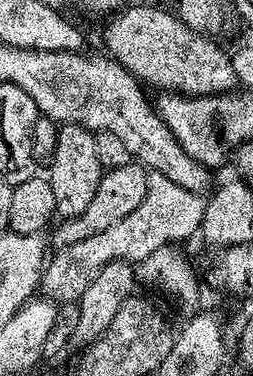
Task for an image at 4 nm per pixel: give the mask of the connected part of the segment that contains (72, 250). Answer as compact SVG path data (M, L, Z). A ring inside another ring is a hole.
M148 173L145 198L141 204L137 204L137 208L133 208L133 212L129 212L123 220L117 220L117 224L105 228L105 232L97 232L97 236L88 236L78 244L69 244L69 248L64 250L55 250L52 258L50 255L41 275L42 293L59 304L74 302L82 296L93 276L105 264L138 264L157 252L157 248L183 244L179 242L194 234L196 237L203 225L204 205L204 199L196 191L181 188L181 184L173 184L173 180L164 174Z

